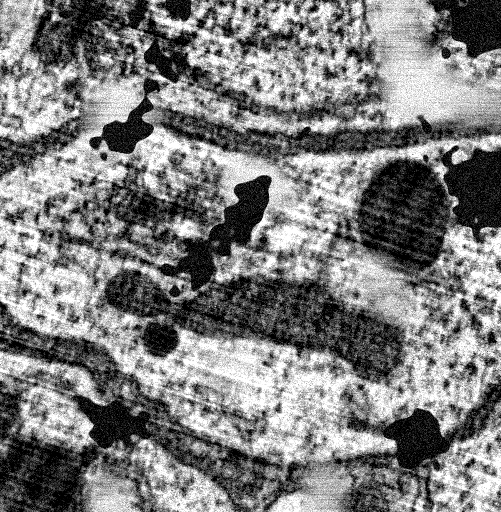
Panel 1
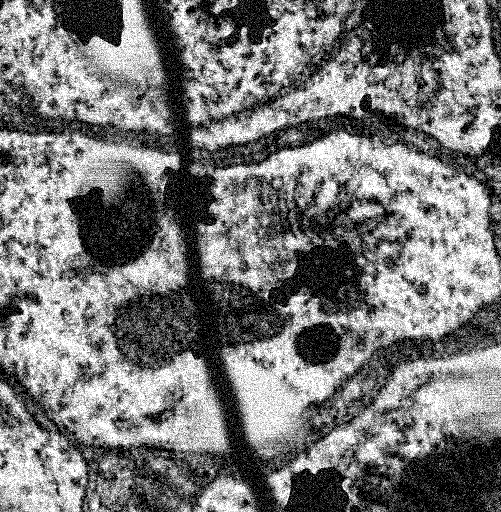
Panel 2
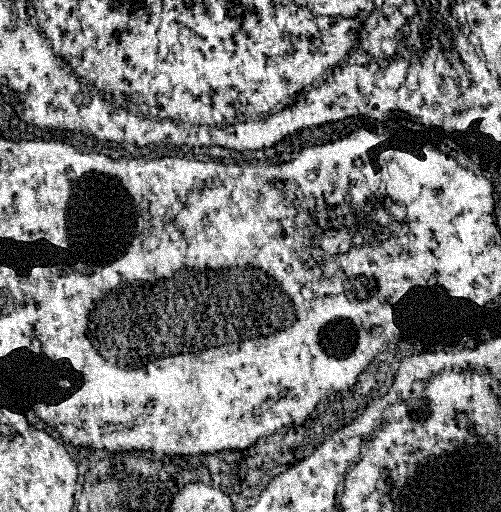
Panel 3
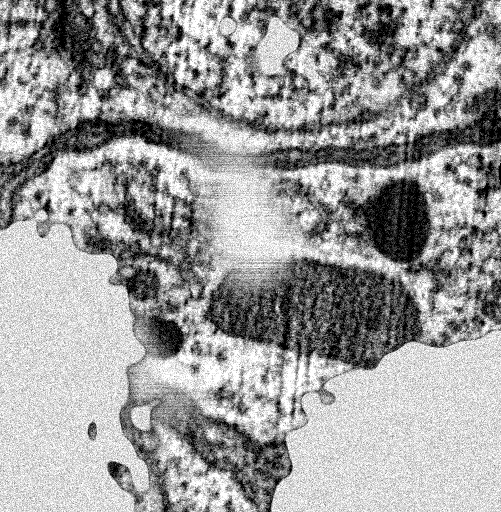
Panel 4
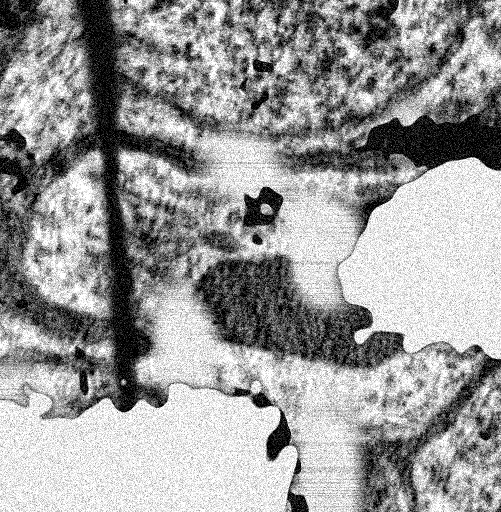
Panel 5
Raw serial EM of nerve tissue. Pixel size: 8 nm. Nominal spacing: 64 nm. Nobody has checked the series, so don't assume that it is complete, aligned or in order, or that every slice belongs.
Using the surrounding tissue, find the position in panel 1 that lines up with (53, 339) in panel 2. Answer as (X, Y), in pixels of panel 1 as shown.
(460, 342)

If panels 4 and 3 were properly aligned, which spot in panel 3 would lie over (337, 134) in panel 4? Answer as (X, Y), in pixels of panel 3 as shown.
(163, 134)

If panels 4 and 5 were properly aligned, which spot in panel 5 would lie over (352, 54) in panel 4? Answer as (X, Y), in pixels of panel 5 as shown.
(338, 56)

